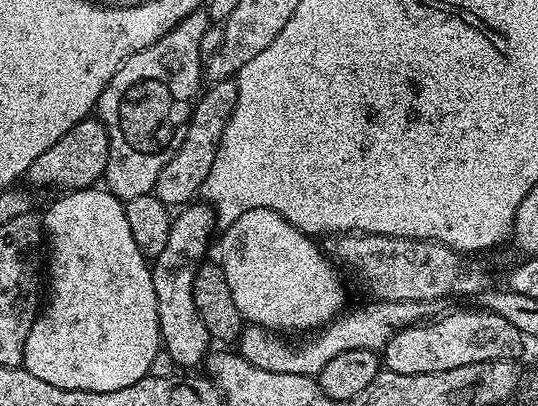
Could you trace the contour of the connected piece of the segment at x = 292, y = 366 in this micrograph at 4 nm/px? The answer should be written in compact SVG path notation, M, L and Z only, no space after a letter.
M447 298L436 300L382 299L371 302L366 304L365 307L354 308L352 312L349 310L347 313L337 315L332 322L327 323L325 327L319 328L309 338L313 338L309 343L300 343L297 347L288 340L291 338L285 337L283 334L267 331L266 328L255 325L245 326L238 340L238 354L246 361L250 361L250 365L254 365L258 369L270 369L270 373L302 373L303 375L316 377L319 376L322 369L326 369L326 361L334 361L334 357L338 357L338 353L350 353L350 349L370 349L377 353L383 352L384 346L392 340L394 333L398 333L407 327L413 327L416 323L439 319L450 307Z

